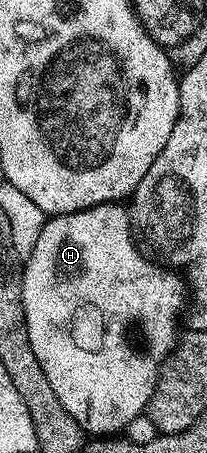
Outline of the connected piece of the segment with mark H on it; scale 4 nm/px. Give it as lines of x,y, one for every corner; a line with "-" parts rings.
124,204
96,205
78,213
58,213
46,220
39,232
34,250
23,261
23,307
27,319
27,335
31,339
31,351
35,351
35,359
39,359
39,367
43,367
43,375
47,375
47,383
55,390
55,396
82,429
89,435
117,435
131,423
131,419
142,416
149,408
149,400
157,382
157,373
165,358
173,352
179,337
177,316
181,313
181,304
187,301
187,285
179,281
169,272
160,269
145,253
138,248
129,224
129,211

